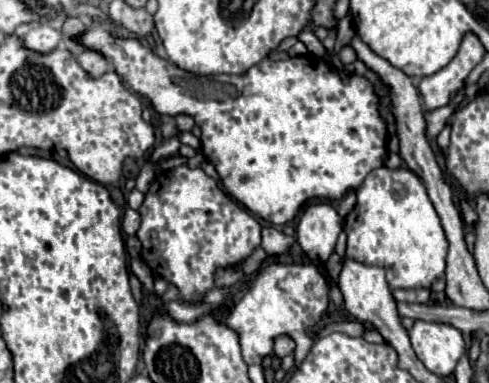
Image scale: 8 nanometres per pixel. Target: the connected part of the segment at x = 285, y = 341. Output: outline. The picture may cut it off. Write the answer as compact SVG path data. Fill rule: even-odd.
M279 336L277 340L275 340L275 356L279 356L279 358L285 358L287 354L293 354L293 350L295 350L295 342L293 342L293 338L289 338L289 336Z

